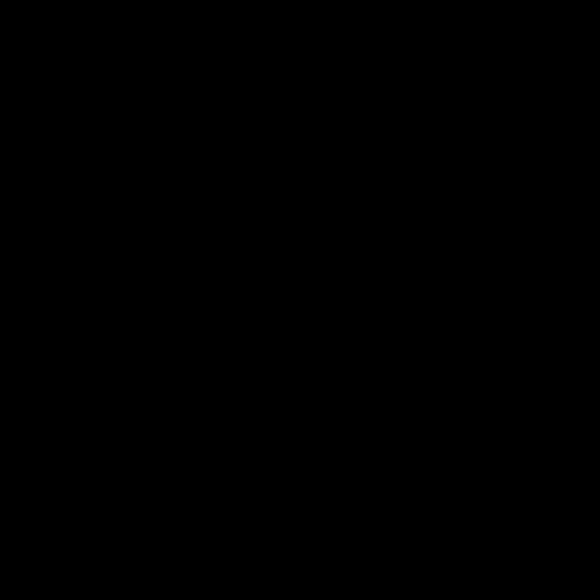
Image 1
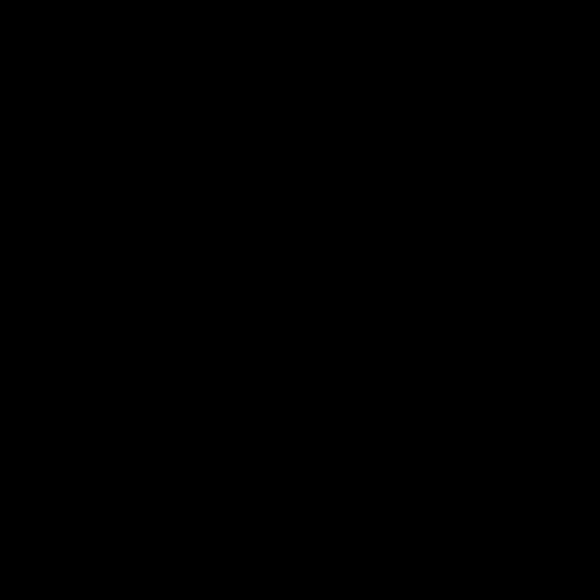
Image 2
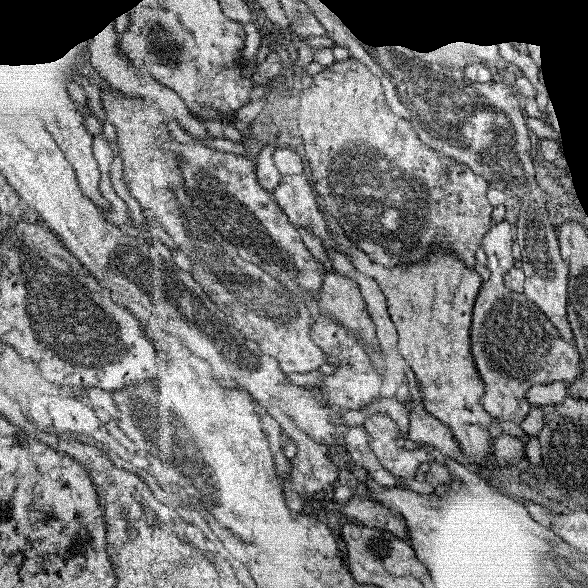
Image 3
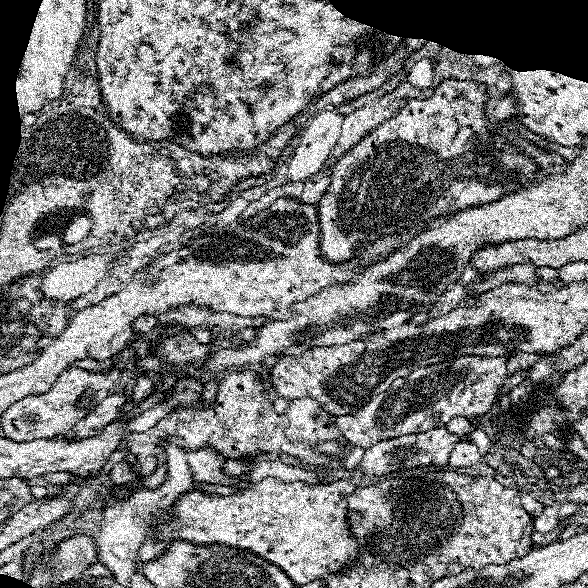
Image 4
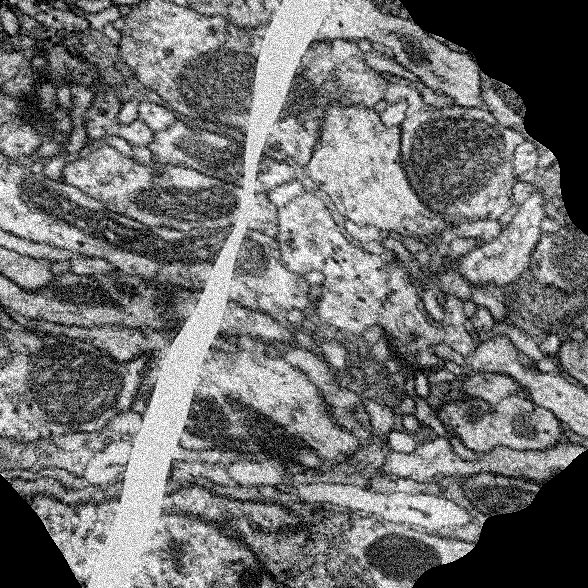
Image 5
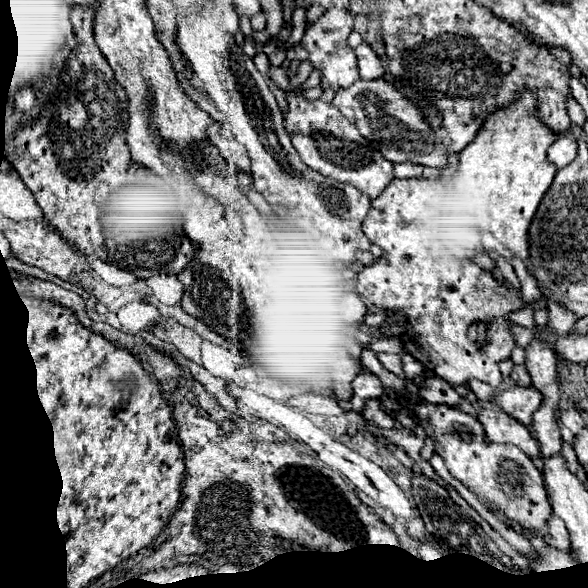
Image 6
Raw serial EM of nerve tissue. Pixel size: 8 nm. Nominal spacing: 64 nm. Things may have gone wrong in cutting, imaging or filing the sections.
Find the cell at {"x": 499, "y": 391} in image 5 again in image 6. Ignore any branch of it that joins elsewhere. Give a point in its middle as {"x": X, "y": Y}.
{"x": 501, "y": 428}

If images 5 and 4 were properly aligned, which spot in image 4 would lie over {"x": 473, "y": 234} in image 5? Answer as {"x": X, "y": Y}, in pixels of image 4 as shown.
{"x": 163, "y": 534}

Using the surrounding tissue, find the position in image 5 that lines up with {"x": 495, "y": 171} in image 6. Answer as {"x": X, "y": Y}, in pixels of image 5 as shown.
{"x": 347, "y": 159}

